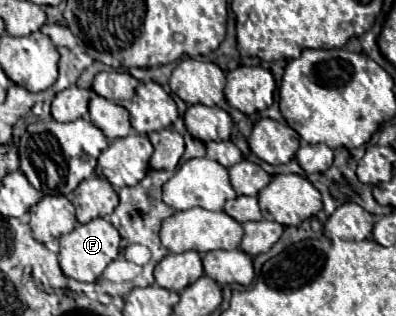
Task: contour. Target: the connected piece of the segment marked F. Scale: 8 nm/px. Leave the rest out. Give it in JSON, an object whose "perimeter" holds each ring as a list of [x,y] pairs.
{"perimeter":[[[93,219],[89,223],[75,223],[75,229],[63,237],[59,237],[59,245],[61,245],[61,251],[59,251],[59,267],[61,271],[75,279],[75,281],[97,281],[103,273],[103,269],[119,255],[119,233],[117,229],[105,221],[105,219]]]}

